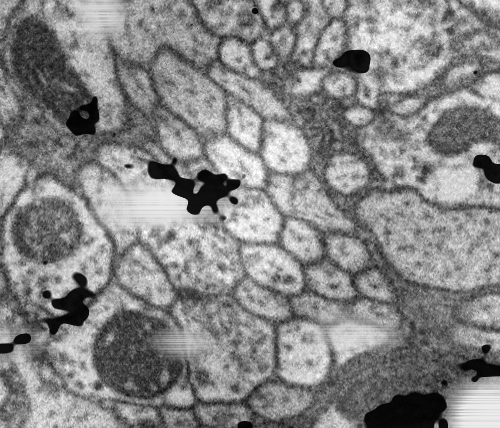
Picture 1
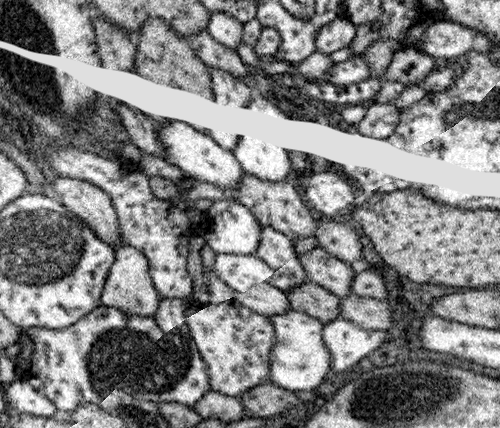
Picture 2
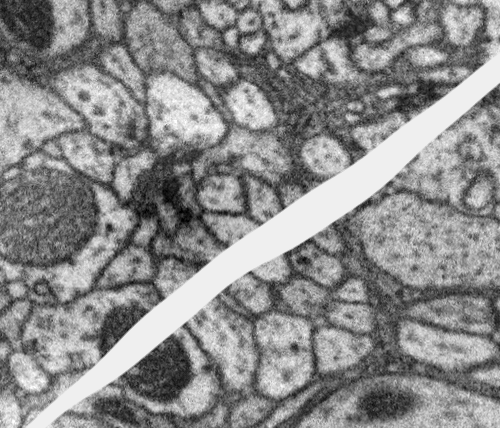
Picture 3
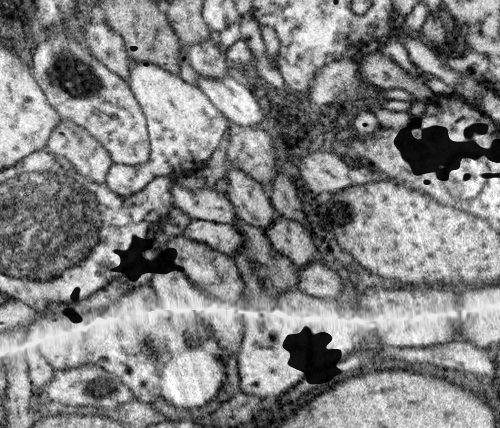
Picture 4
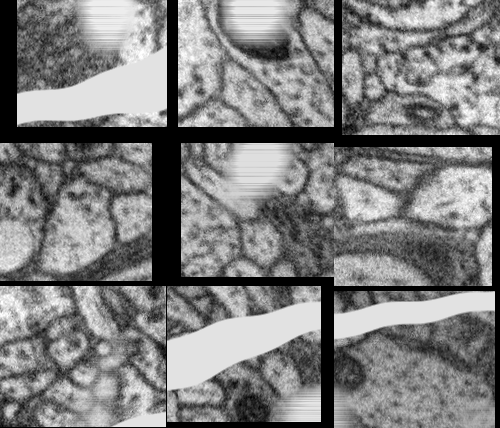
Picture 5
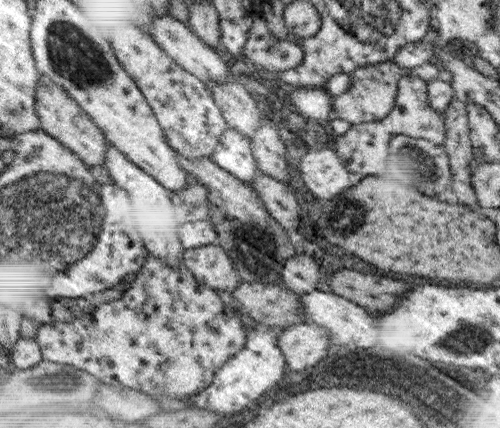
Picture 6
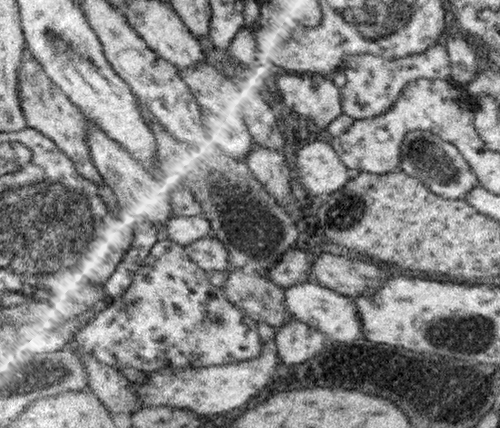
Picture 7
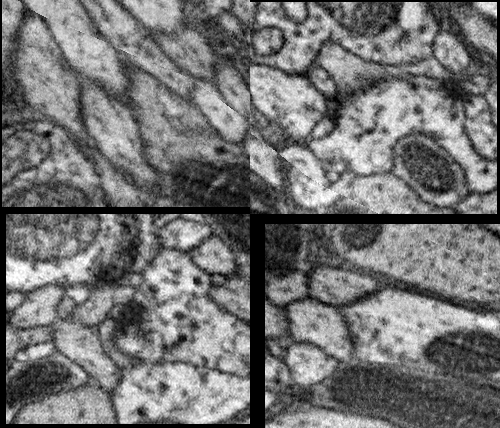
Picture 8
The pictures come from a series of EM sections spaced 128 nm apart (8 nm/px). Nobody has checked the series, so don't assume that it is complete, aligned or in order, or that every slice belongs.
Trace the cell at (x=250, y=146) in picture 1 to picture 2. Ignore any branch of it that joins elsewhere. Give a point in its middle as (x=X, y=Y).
(x=230, y=99)

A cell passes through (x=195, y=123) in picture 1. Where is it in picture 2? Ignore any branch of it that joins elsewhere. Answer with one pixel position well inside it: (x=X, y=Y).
(x=165, y=62)

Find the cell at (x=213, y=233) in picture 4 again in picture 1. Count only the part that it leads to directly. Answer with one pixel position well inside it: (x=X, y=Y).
(x=269, y=266)

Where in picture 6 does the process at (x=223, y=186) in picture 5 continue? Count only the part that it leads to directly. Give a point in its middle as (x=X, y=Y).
(x=177, y=39)

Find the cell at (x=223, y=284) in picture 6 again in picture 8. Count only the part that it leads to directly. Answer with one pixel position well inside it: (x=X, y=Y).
(x=213, y=256)

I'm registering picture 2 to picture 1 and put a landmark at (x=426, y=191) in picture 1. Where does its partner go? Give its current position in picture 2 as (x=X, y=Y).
(x=433, y=194)

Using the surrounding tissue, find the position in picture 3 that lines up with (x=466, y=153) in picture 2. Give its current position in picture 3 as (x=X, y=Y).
(x=461, y=181)

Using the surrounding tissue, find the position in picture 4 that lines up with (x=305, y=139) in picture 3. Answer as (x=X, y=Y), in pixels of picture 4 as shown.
(x=309, y=156)

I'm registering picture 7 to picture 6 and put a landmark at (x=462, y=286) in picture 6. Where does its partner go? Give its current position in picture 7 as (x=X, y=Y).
(x=467, y=281)

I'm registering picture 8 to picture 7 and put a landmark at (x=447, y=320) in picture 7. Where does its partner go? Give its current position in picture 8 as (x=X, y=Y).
(x=464, y=339)

